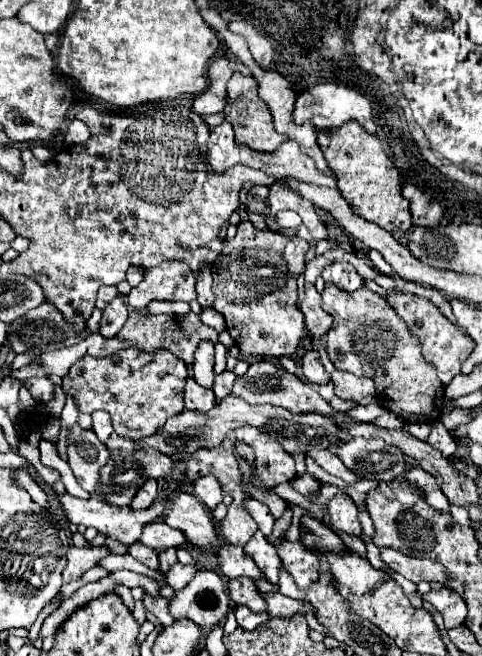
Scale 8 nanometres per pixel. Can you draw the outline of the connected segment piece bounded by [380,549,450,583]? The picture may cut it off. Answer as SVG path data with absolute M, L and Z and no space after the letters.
M380 551L380 557L384 563L388 563L394 571L398 571L400 575L404 575L406 579L420 583L420 581L440 581L446 583L450 577L446 575L446 567L442 563L436 563L432 559L420 559L420 557L408 557L402 555L398 551Z

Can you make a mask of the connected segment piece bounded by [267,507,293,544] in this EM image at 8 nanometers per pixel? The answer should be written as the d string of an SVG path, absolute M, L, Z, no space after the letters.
M287 507L282 517L275 521L272 535L270 535L270 537L267 539L269 543L274 544L278 537L285 535L291 524L292 517L293 511L290 507Z

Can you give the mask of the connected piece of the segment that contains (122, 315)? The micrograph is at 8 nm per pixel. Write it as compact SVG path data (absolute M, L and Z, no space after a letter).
M116 297L112 299L104 311L102 311L102 321L100 321L100 335L102 337L114 337L122 325L126 323L126 317L128 317L128 307L124 303L122 297Z

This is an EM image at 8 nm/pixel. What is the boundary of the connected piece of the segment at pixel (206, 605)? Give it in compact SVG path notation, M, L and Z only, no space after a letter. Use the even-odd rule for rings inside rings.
M198 569L194 579L170 601L170 613L176 619L190 619L204 631L220 625L230 613L226 579L216 571Z

